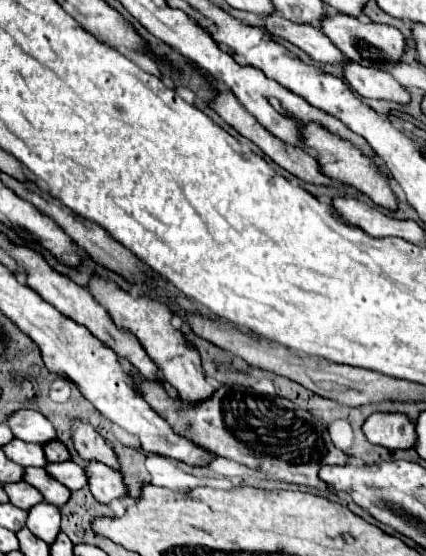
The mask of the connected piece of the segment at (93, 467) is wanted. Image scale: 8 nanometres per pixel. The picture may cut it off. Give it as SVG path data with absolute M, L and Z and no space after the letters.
M88 462L84 468L88 476L88 488L98 498L98 502L108 504L114 498L120 498L126 494L122 476L118 470L102 464L102 462Z

